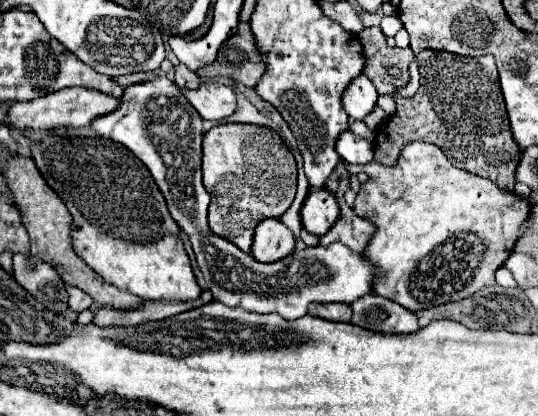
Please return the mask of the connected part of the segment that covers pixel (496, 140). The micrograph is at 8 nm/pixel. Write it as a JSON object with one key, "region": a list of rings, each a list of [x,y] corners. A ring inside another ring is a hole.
{"region":[[[366,39],[362,41],[364,45],[364,53],[368,57],[364,75],[368,79],[372,79],[374,87],[378,93],[386,93],[392,95],[396,101],[396,113],[388,119],[388,125],[382,125],[376,131],[376,139],[374,139],[374,161],[382,163],[382,165],[394,165],[402,147],[406,143],[412,141],[432,141],[434,145],[442,147],[442,153],[456,163],[458,169],[466,169],[470,173],[476,173],[480,177],[488,177],[494,183],[498,183],[504,191],[514,191],[514,173],[516,167],[520,163],[520,149],[516,145],[516,141],[512,139],[512,131],[508,125],[508,115],[506,115],[506,105],[504,105],[504,97],[498,85],[498,71],[496,67],[488,67],[488,57],[462,57],[462,55],[448,55],[446,65],[420,65],[422,71],[422,85],[418,89],[418,93],[412,99],[404,99],[398,95],[398,87],[400,83],[390,79],[390,75],[386,73],[388,65],[380,65],[378,57],[370,57],[370,45],[366,45]]]}

